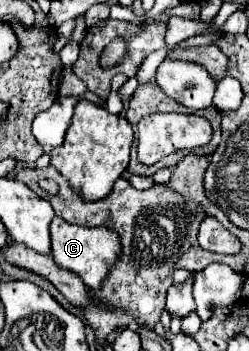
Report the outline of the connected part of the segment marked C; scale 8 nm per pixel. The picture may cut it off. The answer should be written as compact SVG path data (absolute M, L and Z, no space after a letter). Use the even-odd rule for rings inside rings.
M54 217L50 223L50 239L52 239L52 259L58 267L72 271L74 275L78 275L88 287L98 289L106 271L110 271L114 259L118 259L118 251L120 251L120 243L118 243L118 235L114 235L114 231L104 229L104 227L78 227L78 225L70 225L64 219Z

